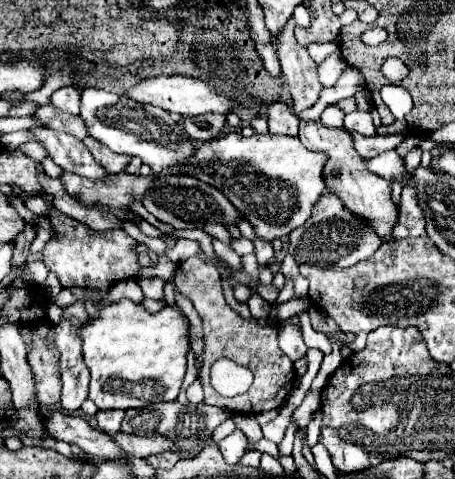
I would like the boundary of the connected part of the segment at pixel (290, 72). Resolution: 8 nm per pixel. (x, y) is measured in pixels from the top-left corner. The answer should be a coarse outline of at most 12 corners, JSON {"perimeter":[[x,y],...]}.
{"perimeter":[[288,20],[276,40],[282,78],[298,114],[316,104],[318,65]]}

